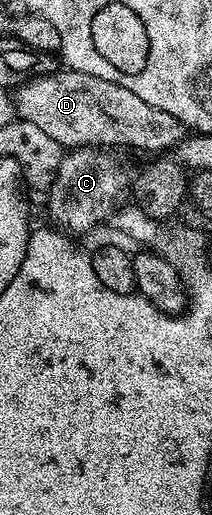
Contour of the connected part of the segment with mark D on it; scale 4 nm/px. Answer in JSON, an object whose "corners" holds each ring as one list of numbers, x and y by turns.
{"corners":[[72,68,37,77,30,77,28,82,16,87,16,117,35,124,64,148,130,146,133,150,169,152,187,137,187,128,171,112,154,108,147,100,135,96,131,88,123,88,111,80]]}

